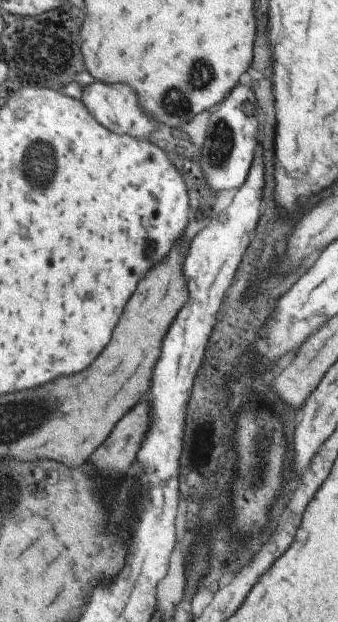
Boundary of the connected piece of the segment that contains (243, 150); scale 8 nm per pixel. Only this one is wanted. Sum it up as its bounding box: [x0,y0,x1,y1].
[199,83,259,193]

